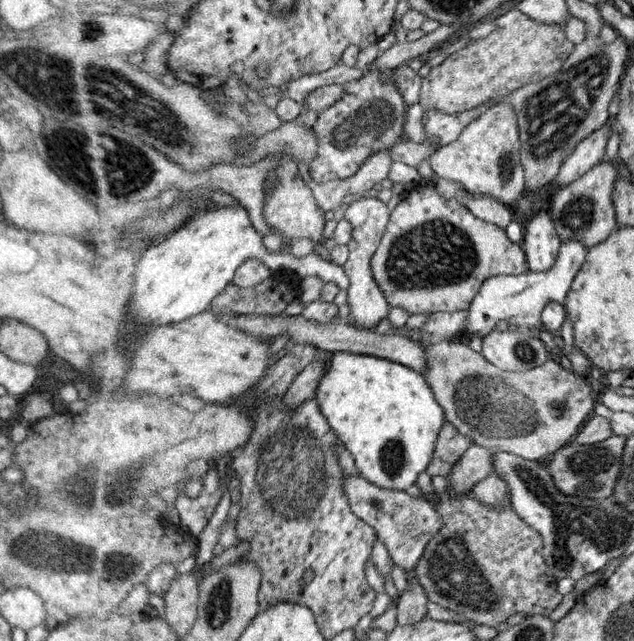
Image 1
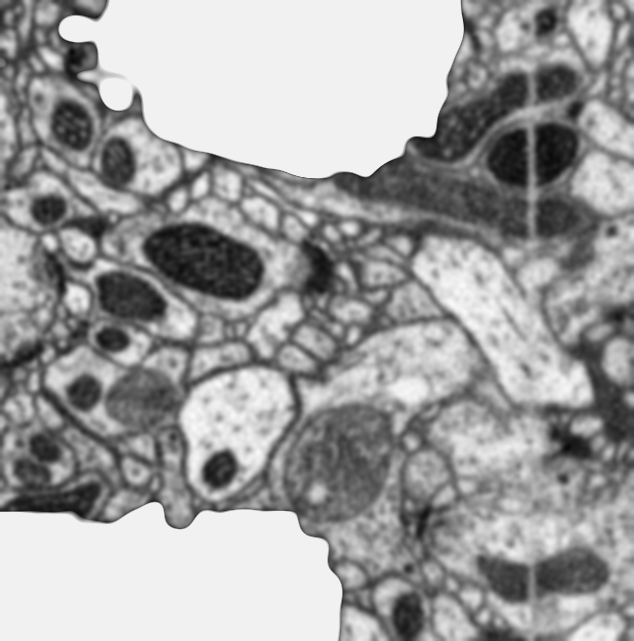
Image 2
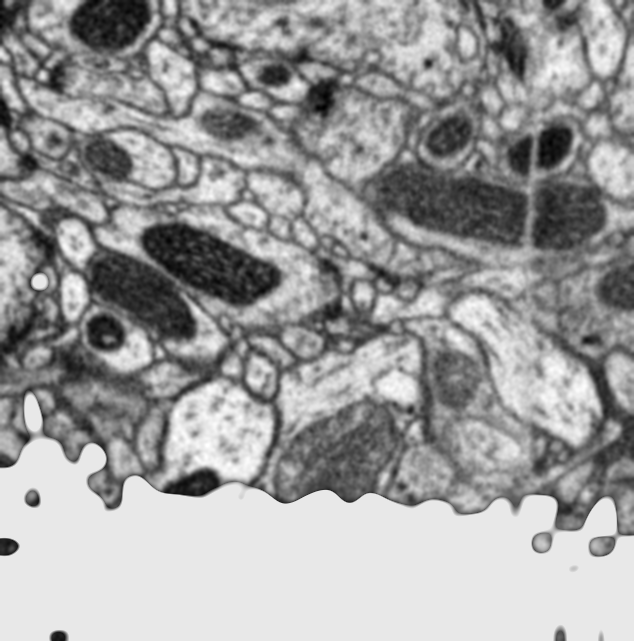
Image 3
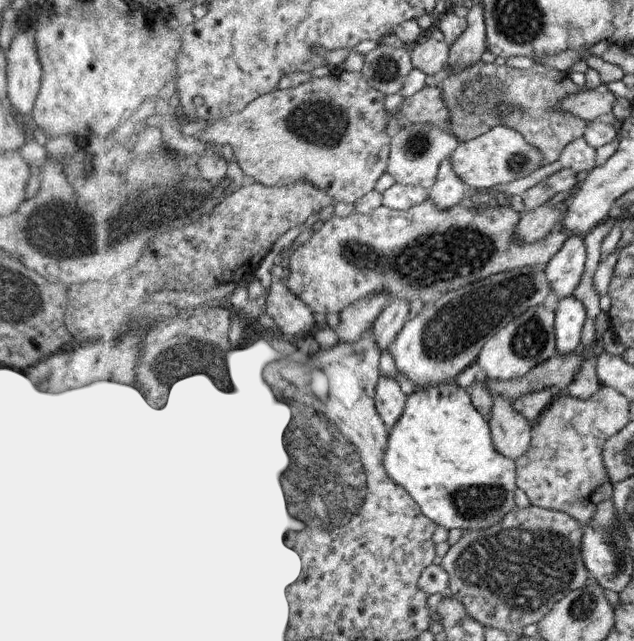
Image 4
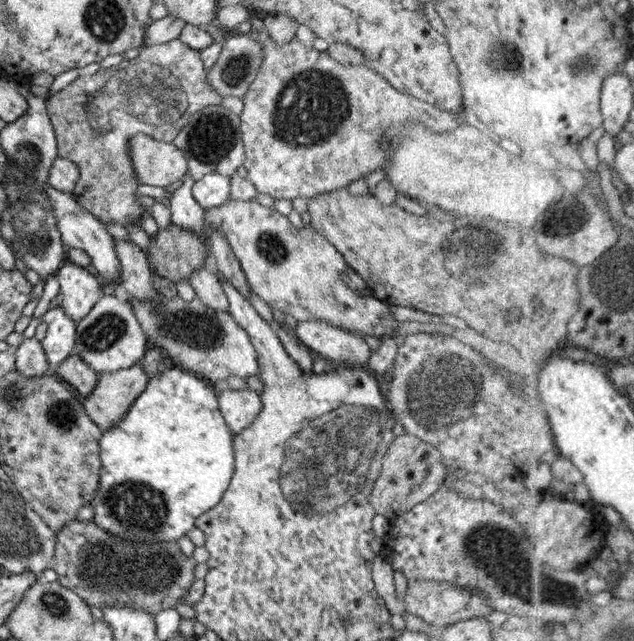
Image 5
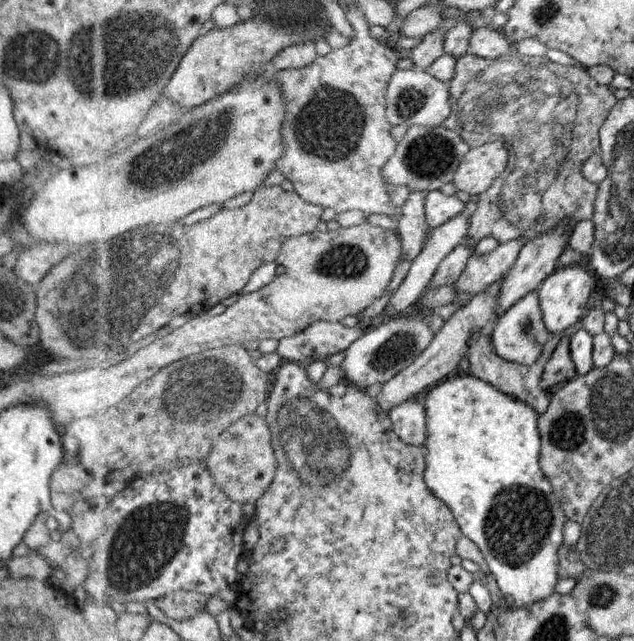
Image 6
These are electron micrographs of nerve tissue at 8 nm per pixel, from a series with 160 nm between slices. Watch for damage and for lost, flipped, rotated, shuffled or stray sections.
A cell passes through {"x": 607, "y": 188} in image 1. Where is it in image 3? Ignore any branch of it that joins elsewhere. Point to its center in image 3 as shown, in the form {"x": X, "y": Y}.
{"x": 41, "y": 190}

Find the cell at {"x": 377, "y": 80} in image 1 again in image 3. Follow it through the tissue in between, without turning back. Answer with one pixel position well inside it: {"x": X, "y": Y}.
{"x": 219, "y": 129}

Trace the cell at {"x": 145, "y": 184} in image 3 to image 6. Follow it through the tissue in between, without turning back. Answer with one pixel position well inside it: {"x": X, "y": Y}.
{"x": 482, "y": 166}

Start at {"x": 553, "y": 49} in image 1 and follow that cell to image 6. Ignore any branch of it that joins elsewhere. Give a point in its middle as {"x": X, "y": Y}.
{"x": 551, "y": 113}

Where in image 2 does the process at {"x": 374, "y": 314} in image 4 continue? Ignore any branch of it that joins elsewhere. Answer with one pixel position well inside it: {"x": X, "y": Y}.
{"x": 326, "y": 349}

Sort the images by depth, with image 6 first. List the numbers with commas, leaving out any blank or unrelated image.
6, 5, 4, 3, 2, 1

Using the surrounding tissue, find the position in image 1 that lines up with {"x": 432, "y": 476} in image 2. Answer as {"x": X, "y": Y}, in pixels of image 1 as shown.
{"x": 207, "y": 481}

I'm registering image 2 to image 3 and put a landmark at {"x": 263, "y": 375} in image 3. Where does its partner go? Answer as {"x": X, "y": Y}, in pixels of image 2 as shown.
{"x": 258, "y": 360}

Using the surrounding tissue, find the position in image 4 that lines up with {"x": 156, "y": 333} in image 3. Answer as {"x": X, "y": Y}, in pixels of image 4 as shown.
{"x": 480, "y": 338}

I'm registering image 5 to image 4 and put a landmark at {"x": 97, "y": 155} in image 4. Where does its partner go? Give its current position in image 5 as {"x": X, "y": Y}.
{"x": 530, "y": 150}

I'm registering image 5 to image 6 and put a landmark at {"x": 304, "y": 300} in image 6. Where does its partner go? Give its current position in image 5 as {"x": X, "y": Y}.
{"x": 324, "y": 305}

